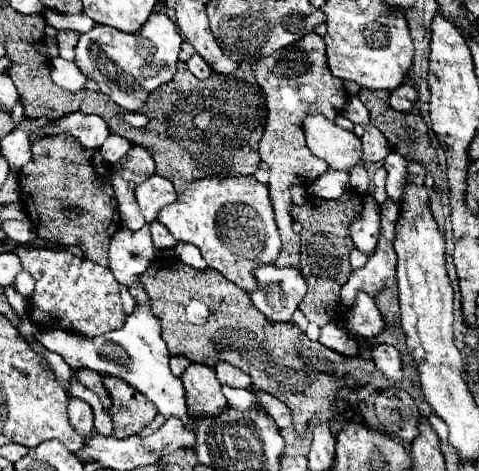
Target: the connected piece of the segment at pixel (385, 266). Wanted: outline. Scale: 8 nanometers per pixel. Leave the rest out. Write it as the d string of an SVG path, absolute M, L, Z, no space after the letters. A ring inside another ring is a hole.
M386 201L380 215L382 215L382 229L376 251L374 255L368 257L364 267L354 269L350 273L346 285L342 287L342 301L340 301L342 309L348 307L348 303L352 303L358 291L366 291L368 295L374 297L374 293L378 293L384 287L384 281L396 275L396 253L392 247L392 239L394 239L396 215L400 215L398 203Z

